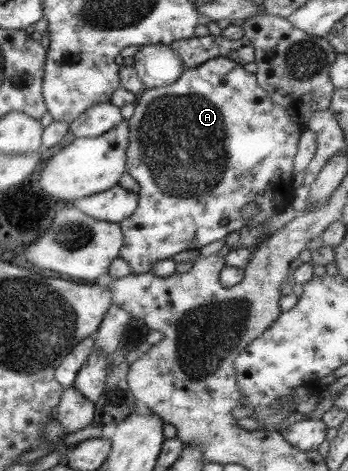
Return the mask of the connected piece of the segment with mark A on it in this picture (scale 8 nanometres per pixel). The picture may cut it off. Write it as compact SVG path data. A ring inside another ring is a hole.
M216 57L205 60L197 67L184 68L182 74L172 84L164 87L143 90L138 94L134 102L133 115L127 121L128 125L128 144L126 149L125 172L128 173L138 184L137 205L134 212L126 219L118 223L123 234L123 245L120 248L118 257L125 260L134 274L149 272L151 264L157 260L170 259L177 252L182 250L200 249L205 244L222 240L227 234L238 230L241 226L256 228L259 224L267 222L276 212L282 212L284 206L289 203L294 188L291 186L293 178L292 159L296 154L296 144L298 142L299 130L296 128L287 115L287 110L272 100L258 86L256 77L233 60L224 57ZM248 202L254 202L258 207L258 213L250 219L244 221L240 217L240 209ZM227 218L226 225L220 225L220 220Z

